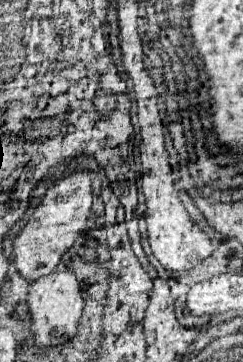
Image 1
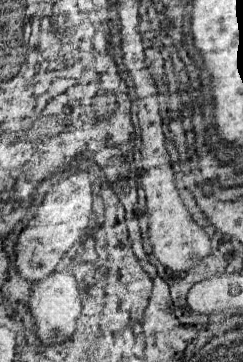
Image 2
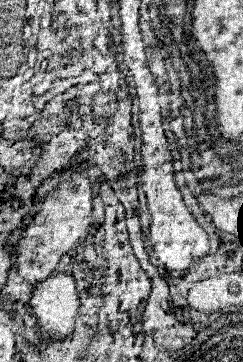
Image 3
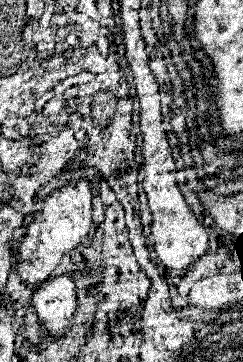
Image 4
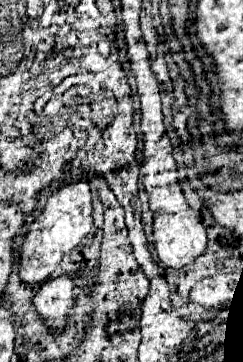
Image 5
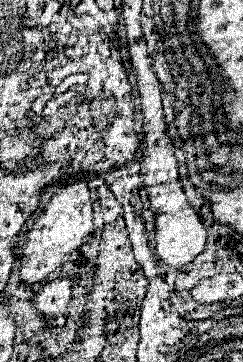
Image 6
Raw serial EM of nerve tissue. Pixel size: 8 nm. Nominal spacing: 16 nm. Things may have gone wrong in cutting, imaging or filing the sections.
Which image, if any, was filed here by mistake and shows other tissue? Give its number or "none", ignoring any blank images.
none

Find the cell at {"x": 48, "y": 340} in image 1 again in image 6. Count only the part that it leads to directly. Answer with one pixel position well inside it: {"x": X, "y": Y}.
{"x": 53, "y": 302}

